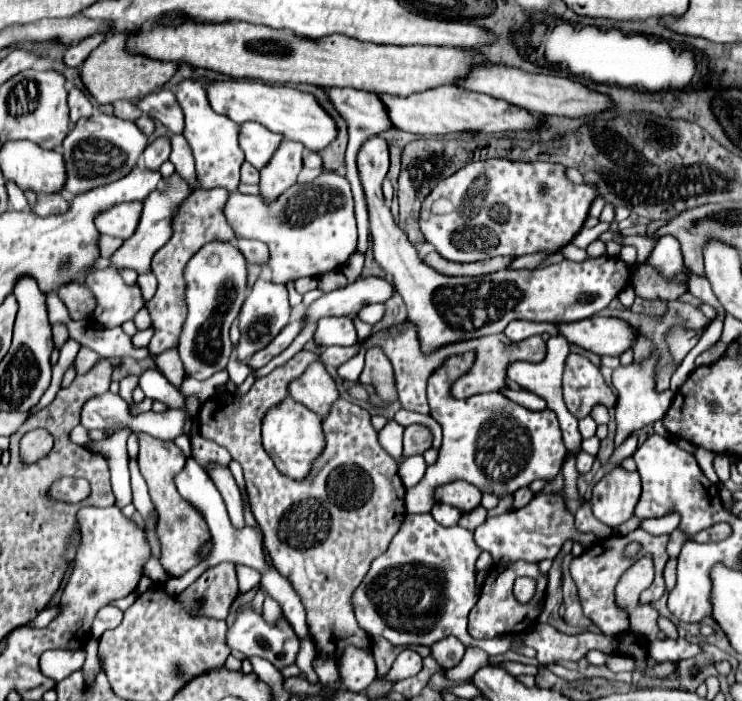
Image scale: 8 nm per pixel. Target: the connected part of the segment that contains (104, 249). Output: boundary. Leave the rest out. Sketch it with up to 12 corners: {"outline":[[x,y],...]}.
{"outline":[[99,235],[99,253],[109,257],[121,247],[121,239]]}

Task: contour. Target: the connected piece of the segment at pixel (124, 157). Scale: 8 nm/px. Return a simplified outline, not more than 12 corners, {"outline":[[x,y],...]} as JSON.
{"outline":[[101,111],[63,141],[65,191],[123,179],[145,147],[133,121]]}

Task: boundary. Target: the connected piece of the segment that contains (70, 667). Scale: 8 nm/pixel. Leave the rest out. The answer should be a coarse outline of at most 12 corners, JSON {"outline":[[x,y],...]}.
{"outline":[[45,651],[41,671],[63,681],[85,663],[85,651]]}

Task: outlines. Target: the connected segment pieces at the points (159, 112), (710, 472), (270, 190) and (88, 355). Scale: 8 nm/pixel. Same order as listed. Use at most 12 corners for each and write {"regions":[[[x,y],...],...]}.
{"regions":[[[167,89],[137,107],[171,133],[183,131],[183,111]],[[697,447],[697,459],[701,471],[713,483],[719,477],[713,469],[713,455],[707,449]],[[283,139],[261,169],[261,195],[297,183],[303,145]],[[81,349],[75,359],[77,375],[85,375],[99,361],[91,349]]]}

